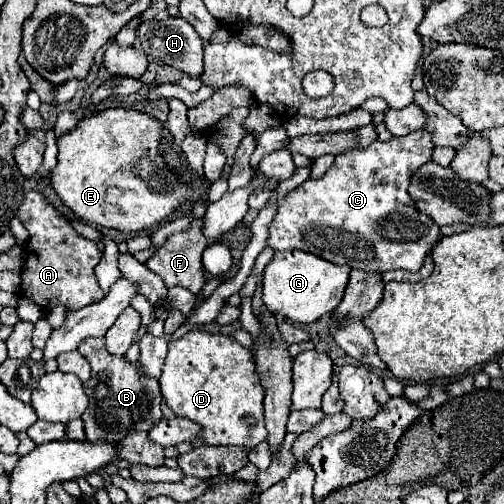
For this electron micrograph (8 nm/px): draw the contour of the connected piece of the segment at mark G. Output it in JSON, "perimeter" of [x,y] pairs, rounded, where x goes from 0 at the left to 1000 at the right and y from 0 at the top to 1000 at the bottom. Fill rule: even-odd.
{"perimeter":[[[601,496],[546,500],[522,544],[522,599],[542,623],[558,623],[585,643],[617,643],[677,599],[688,563],[688,528],[661,528],[661,520],[645,520]]]}

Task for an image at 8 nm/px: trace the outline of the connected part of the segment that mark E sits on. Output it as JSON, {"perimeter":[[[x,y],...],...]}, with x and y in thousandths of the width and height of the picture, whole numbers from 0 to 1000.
{"perimeter":[[[216,214],[188,230],[169,230],[149,258],[113,274],[117,290],[113,329],[101,337],[105,377],[145,417],[153,433],[208,452],[228,452],[240,460],[276,460],[315,448],[315,440],[319,444],[335,440],[343,433],[343,421],[375,401],[379,357],[371,357],[359,341],[331,329],[315,298],[323,278],[327,278],[323,246],[276,218]]]}

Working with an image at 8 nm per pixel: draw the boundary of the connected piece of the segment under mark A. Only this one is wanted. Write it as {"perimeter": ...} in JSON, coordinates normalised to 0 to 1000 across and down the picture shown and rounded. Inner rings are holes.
{"perimeter":[[[65,381],[50,385],[50,397],[34,429],[58,456],[58,480],[62,480],[42,536],[46,548],[42,583],[62,591],[89,615],[113,603],[125,603],[141,615],[157,615],[173,603],[200,595],[188,528],[200,520],[204,500],[192,492],[192,484],[185,476],[157,468],[101,405],[93,405],[77,389],[65,389]]]}

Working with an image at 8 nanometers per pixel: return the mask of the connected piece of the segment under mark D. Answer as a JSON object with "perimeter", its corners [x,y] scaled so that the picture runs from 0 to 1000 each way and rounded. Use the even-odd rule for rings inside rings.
{"perimeter":[[[375,655],[355,675],[339,675],[315,758],[319,782],[335,810],[351,825],[367,825],[403,849],[399,873],[407,881],[466,881],[502,889],[530,869],[530,853],[522,845],[526,774],[518,774],[518,750],[510,750],[510,734],[502,734],[502,694],[478,687],[466,671],[446,663],[423,663],[411,655]]]}

